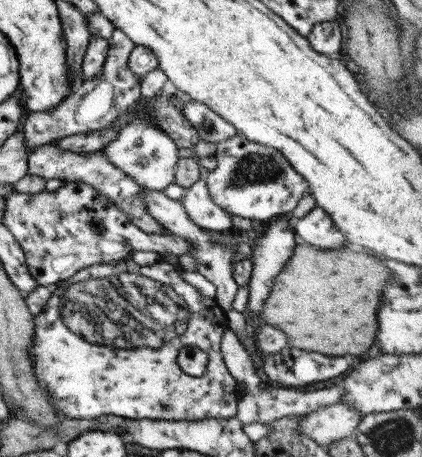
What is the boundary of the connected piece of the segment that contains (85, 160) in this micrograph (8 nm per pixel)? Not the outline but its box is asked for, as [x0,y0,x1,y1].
[27,141,169,234]

